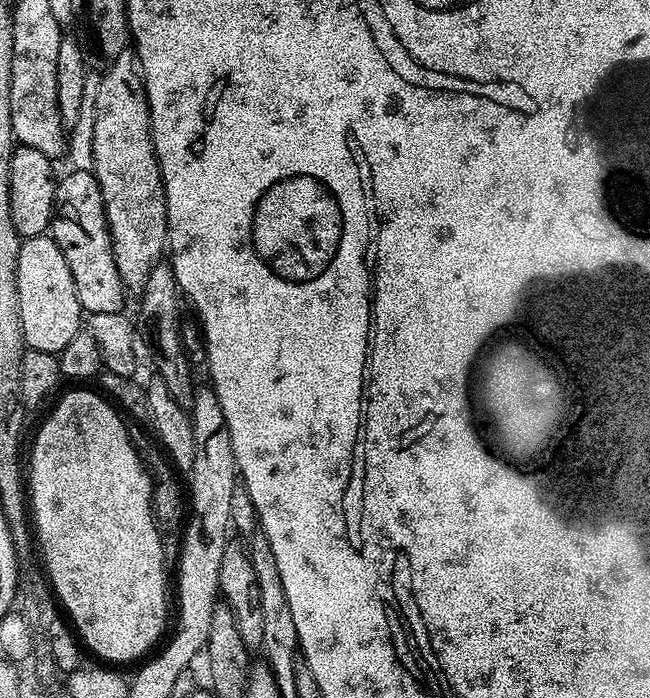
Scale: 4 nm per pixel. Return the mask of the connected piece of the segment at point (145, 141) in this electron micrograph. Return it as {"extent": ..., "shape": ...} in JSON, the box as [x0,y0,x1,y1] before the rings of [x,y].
{"extent":[91,51,168,293],"shape":[[[131,51],[123,52],[117,60],[103,69],[100,84],[95,85],[94,98],[94,138],[93,166],[91,171],[98,178],[102,190],[102,202],[108,219],[108,229],[114,250],[114,262],[129,293],[144,291],[146,278],[155,264],[161,263],[168,242],[168,215],[166,214],[166,194],[164,179],[160,173],[160,163],[152,141],[150,110],[144,89],[144,80],[140,76],[137,61]]]}

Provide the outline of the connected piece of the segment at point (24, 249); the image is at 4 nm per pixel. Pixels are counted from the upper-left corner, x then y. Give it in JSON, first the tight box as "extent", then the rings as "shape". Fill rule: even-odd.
{"extent":[18,235,82,354],"shape":[[[51,235],[21,239],[18,250],[18,310],[22,310],[24,343],[34,350],[58,354],[63,348],[70,346],[70,338],[74,338],[82,330],[82,309],[78,302],[78,290],[74,290],[74,274],[70,274],[70,266],[66,266],[66,258],[62,258],[62,250],[58,250]]]}

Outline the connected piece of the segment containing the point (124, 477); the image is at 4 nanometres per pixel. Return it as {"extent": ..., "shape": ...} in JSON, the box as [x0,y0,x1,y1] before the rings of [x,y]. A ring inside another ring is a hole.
{"extent":[30,391,170,661],"shape":[[[99,391],[96,392],[66,393],[57,402],[56,409],[45,418],[44,425],[37,430],[36,441],[32,444],[30,516],[34,521],[34,532],[38,537],[39,551],[40,548],[44,551],[43,567],[46,569],[46,574],[48,570],[48,576],[52,579],[52,582],[50,581],[51,591],[59,603],[60,600],[64,603],[64,608],[68,611],[69,616],[67,619],[70,621],[71,627],[78,633],[83,647],[87,651],[89,648],[90,651],[97,652],[104,660],[137,659],[136,661],[139,661],[157,647],[156,639],[164,632],[164,615],[167,612],[169,615],[170,612],[170,596],[169,593],[168,596],[164,593],[164,544],[160,541],[162,533],[156,528],[155,518],[152,516],[152,480],[149,479],[148,470],[144,468],[143,462],[139,460],[139,456],[131,444],[125,417]]]}

